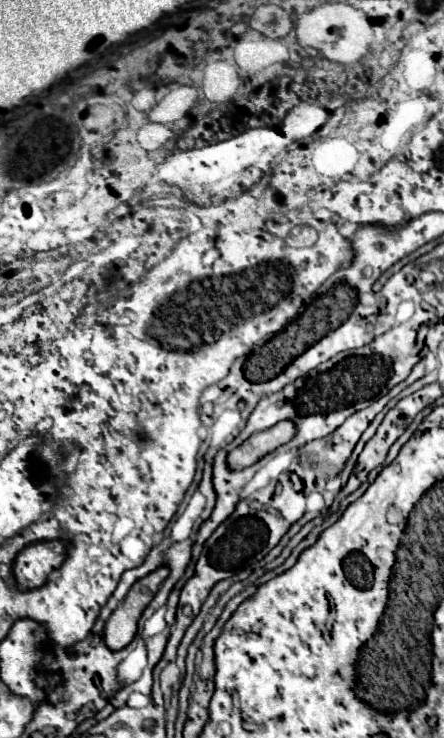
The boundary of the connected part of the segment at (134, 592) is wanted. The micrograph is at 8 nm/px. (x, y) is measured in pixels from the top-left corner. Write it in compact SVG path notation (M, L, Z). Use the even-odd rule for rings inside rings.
M162 565L156 571L148 573L146 577L138 579L130 587L124 601L112 611L112 615L108 617L106 627L104 627L104 641L112 651L124 649L134 639L142 611L152 601L158 587L162 585L162 581L168 575L170 575L170 569Z

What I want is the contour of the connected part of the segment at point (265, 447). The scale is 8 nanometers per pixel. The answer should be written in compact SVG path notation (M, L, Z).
M280 421L270 429L250 435L242 445L238 445L228 455L228 465L232 465L232 469L254 465L260 457L264 457L264 455L272 453L276 447L288 443L294 435L296 435L294 421Z

